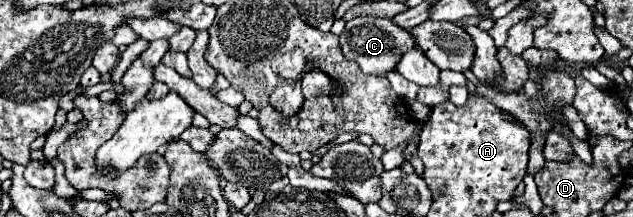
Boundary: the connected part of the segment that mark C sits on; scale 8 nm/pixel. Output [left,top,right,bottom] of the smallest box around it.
[340,16,414,76]

